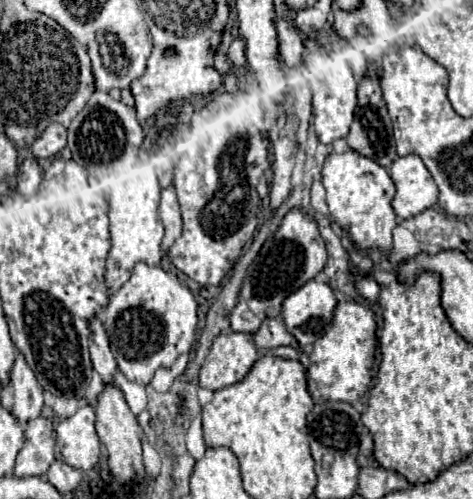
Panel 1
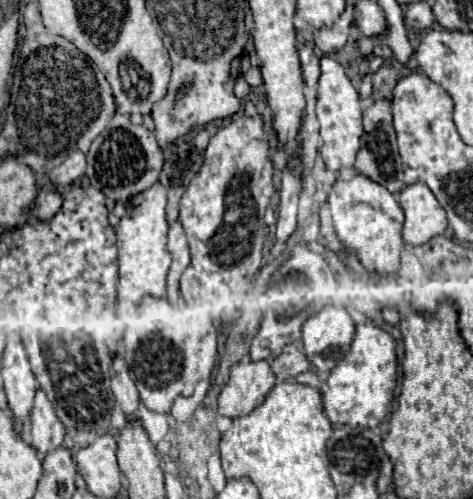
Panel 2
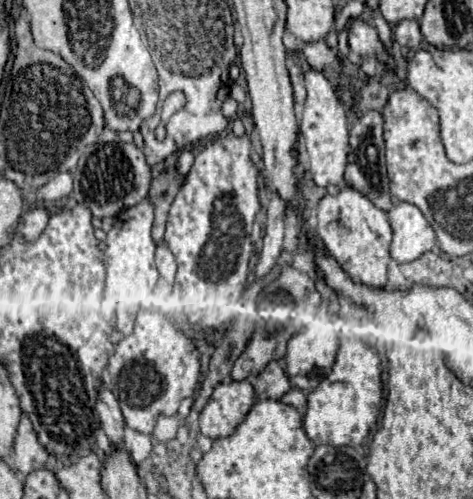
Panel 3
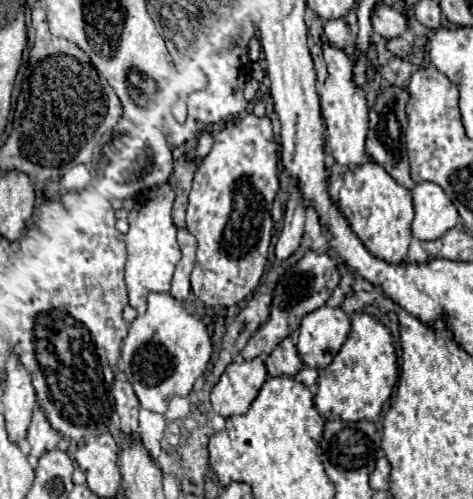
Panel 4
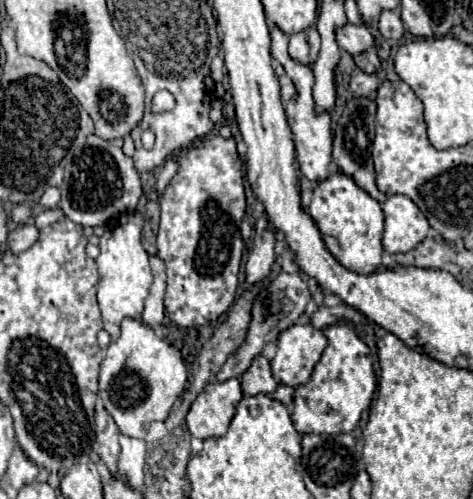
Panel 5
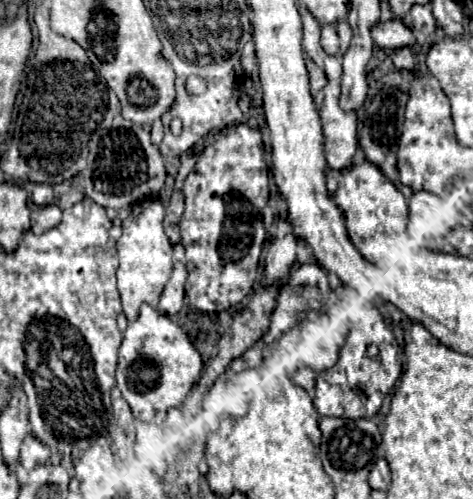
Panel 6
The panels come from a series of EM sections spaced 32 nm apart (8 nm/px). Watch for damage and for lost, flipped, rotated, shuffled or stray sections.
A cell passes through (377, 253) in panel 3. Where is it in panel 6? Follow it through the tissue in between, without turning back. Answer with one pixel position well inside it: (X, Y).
(375, 212)

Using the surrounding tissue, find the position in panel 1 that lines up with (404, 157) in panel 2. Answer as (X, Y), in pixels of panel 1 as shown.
(397, 129)

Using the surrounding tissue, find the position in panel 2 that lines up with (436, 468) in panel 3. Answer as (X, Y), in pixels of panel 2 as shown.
(453, 447)

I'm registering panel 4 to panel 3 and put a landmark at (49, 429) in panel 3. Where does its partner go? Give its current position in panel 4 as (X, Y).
(63, 408)

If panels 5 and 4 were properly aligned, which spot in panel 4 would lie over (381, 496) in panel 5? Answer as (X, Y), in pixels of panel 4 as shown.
(399, 483)

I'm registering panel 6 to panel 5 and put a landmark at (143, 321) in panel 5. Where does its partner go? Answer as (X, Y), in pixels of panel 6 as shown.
(162, 305)

